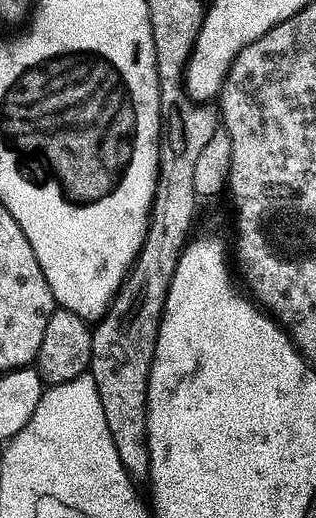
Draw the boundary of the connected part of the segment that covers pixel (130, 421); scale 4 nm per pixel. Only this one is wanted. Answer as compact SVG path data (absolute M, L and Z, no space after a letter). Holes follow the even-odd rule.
M199 106L195 111L171 111L171 135L164 131L161 135L159 188L155 194L155 207L151 211L151 228L147 230L147 240L141 249L139 260L131 269L131 274L111 303L111 308L98 320L93 331L93 357L89 373L95 378L97 393L105 409L105 421L109 421L109 433L113 437L113 445L117 445L121 463L125 465L132 480L139 485L146 484L151 477L151 454L147 444L147 398L155 360L155 346L159 340L159 327L163 323L163 310L167 304L171 282L177 273L179 259L192 238L189 228L163 227L163 219L167 223L187 225L196 222L196 218L191 215L191 167L200 168L201 165L196 163L195 155L175 155L175 151L183 151L183 139L187 139L187 119L191 119L191 115L199 115L202 109L203 107ZM179 159L191 159L191 163L183 163L183 167L179 167Z

